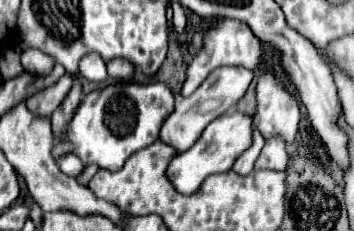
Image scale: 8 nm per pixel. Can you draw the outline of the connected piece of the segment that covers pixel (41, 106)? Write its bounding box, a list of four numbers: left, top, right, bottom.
[26,74,72,118]

